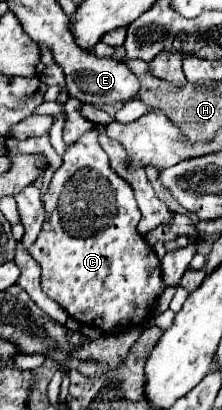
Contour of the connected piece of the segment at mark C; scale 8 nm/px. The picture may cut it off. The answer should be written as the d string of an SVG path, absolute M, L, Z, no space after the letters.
M92 129L90 133L86 133L78 143L70 145L62 157L62 167L54 173L52 177L52 183L44 195L44 209L46 209L46 221L42 225L42 231L40 231L40 237L38 241L30 247L30 255L40 263L42 267L42 291L52 297L70 317L74 317L76 321L80 321L80 325L88 325L88 327L96 327L100 329L102 333L118 333L118 331L126 331L130 327L144 327L150 319L150 315L154 315L156 311L156 303L164 291L164 285L162 285L162 269L160 269L160 259L158 255L154 253L154 249L150 247L150 243L146 241L144 235L138 233L136 225L140 221L140 211L136 207L136 199L134 199L134 191L132 187L122 179L118 177L112 169L110 169L110 163L108 163L108 157L106 153L102 153L102 147L98 145L98 139L96 139L96 131Z

